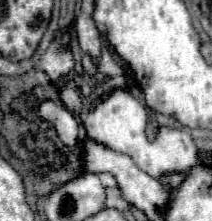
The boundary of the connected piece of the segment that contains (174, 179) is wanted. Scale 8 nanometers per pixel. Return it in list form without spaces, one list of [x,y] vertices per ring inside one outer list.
[[[166,173],[160,177],[160,183],[164,187],[170,187],[170,189],[178,189],[186,179],[186,173]]]

